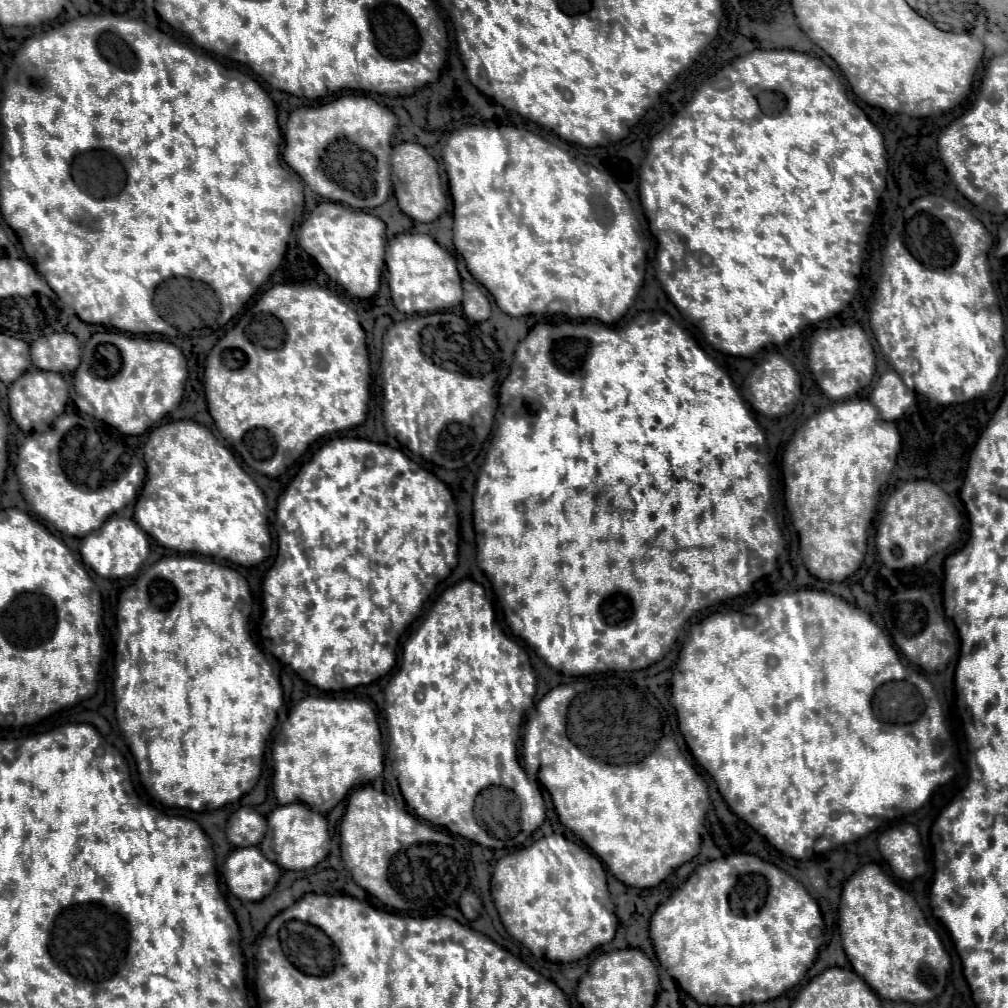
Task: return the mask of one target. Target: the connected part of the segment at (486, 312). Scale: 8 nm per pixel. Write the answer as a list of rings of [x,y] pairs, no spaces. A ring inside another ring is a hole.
[[[463,282],[463,312],[469,322],[483,322],[491,316],[491,304],[475,282]]]

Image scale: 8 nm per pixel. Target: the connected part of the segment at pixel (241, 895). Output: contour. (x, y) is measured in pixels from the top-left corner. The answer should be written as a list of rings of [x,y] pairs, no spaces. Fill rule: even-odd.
[[[257,846],[233,850],[223,866],[229,892],[239,900],[261,900],[277,884],[281,868],[269,862]]]

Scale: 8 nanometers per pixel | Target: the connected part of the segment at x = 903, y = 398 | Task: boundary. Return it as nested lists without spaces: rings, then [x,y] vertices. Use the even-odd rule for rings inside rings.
[[[887,370],[881,374],[869,400],[873,406],[877,406],[881,418],[897,420],[915,402],[915,392],[903,384],[901,376],[895,370]]]

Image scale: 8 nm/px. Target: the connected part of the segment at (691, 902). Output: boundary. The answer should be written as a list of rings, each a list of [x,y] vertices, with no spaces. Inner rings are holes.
[[[731,854],[701,864],[683,886],[651,916],[650,938],[656,956],[677,984],[705,1006],[741,1006],[767,1002],[799,984],[823,942],[823,918],[817,902],[787,872],[755,854]]]

